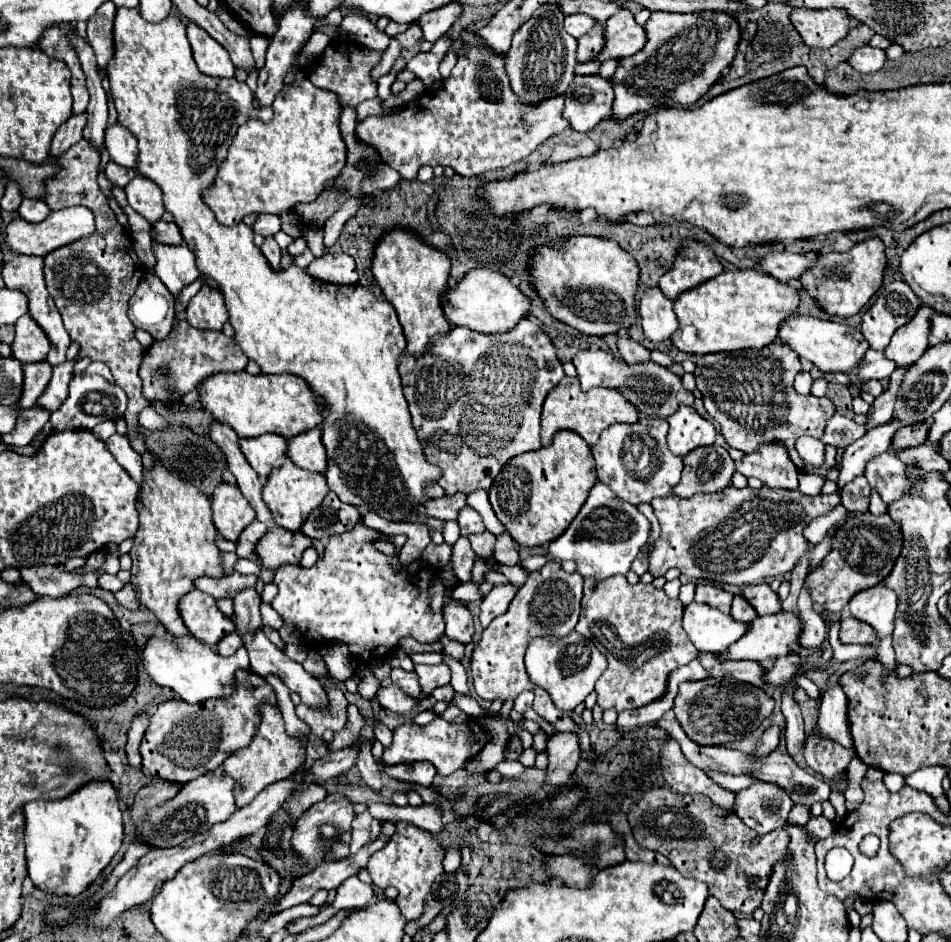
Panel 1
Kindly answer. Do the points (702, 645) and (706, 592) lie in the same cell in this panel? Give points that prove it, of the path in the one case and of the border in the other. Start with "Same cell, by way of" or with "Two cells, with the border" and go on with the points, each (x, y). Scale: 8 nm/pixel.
Two cells, with the border (694, 600), (697, 603), (715, 607), (715, 609), (718, 609), (725, 615), (730, 614)

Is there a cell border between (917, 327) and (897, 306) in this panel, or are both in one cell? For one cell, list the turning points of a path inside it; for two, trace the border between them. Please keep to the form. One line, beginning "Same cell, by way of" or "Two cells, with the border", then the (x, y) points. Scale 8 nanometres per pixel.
Two cells, with the border (884, 351), (891, 342), (893, 333), (909, 323), (922, 306)

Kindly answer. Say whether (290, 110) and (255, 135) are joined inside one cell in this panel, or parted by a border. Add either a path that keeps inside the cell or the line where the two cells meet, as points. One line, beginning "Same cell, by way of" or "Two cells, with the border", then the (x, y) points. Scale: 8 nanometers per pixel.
Same cell, by way of (262, 129)

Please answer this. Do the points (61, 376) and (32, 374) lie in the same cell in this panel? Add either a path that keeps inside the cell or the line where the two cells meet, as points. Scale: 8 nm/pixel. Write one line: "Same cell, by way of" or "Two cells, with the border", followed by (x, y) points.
Two cells, with the border (36, 406), (37, 399), (39, 399), (41, 393), (43, 393), (43, 391), (47, 388), (48, 382), (50, 381), (52, 366)

